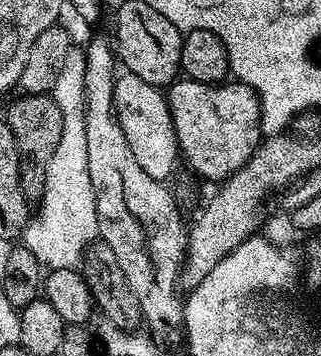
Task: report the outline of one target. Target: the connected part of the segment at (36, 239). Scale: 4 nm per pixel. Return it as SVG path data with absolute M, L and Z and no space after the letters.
M73 48L65 60L65 68L61 68L61 76L49 91L52 98L57 100L57 108L61 108L63 127L61 128L61 140L57 144L57 152L49 156L49 168L45 168L45 180L41 191L41 203L39 219L28 221L25 231L26 245L32 247L39 261L40 267L60 270L61 268L76 269L82 263L83 253L87 247L96 241L99 225L97 224L97 208L95 207L95 189L89 180L89 151L85 145L85 60L84 51Z

